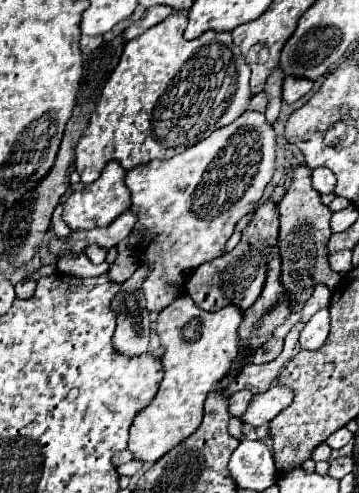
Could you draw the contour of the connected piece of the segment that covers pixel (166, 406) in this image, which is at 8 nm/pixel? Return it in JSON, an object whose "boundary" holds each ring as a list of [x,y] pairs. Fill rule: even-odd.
{"boundary":[[[188,295],[176,299],[166,311],[158,315],[158,337],[166,347],[162,357],[164,381],[146,411],[142,411],[132,427],[128,451],[136,461],[156,463],[164,453],[174,449],[186,437],[190,437],[204,415],[204,399],[214,383],[220,383],[230,363],[238,355],[238,325],[242,323],[242,311],[238,307],[224,307],[222,311],[202,311]]]}

